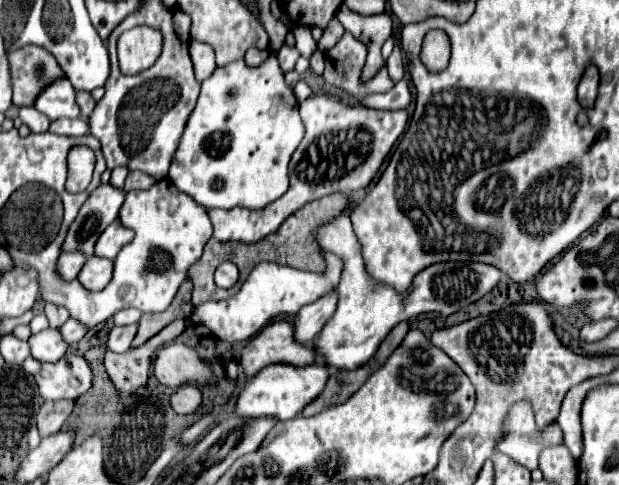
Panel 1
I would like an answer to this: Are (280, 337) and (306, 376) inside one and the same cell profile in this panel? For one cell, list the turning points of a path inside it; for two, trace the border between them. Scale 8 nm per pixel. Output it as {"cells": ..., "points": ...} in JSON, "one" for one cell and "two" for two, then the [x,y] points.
{"cells":"two","points":[[248,380],[255,377],[268,365],[284,364],[305,367],[313,365],[318,361]]}

